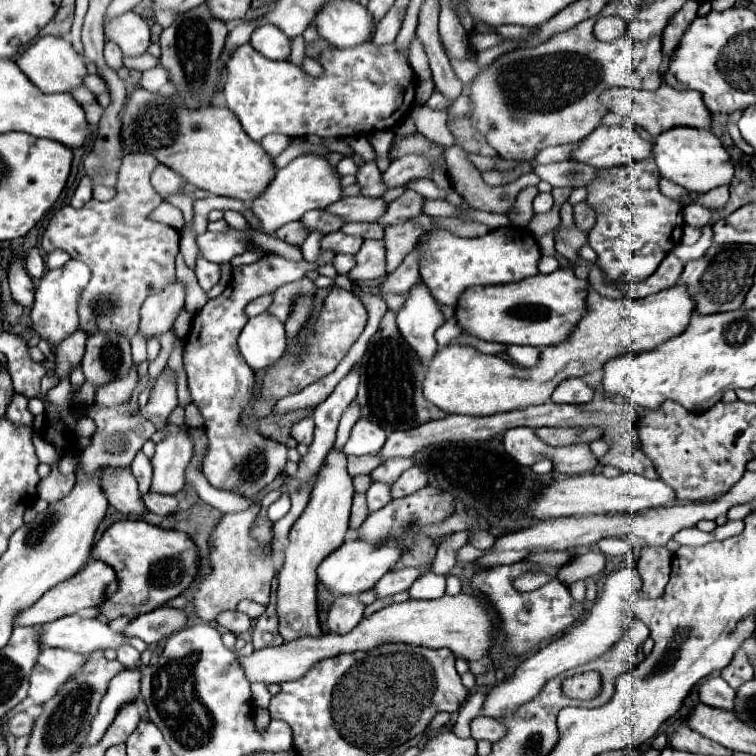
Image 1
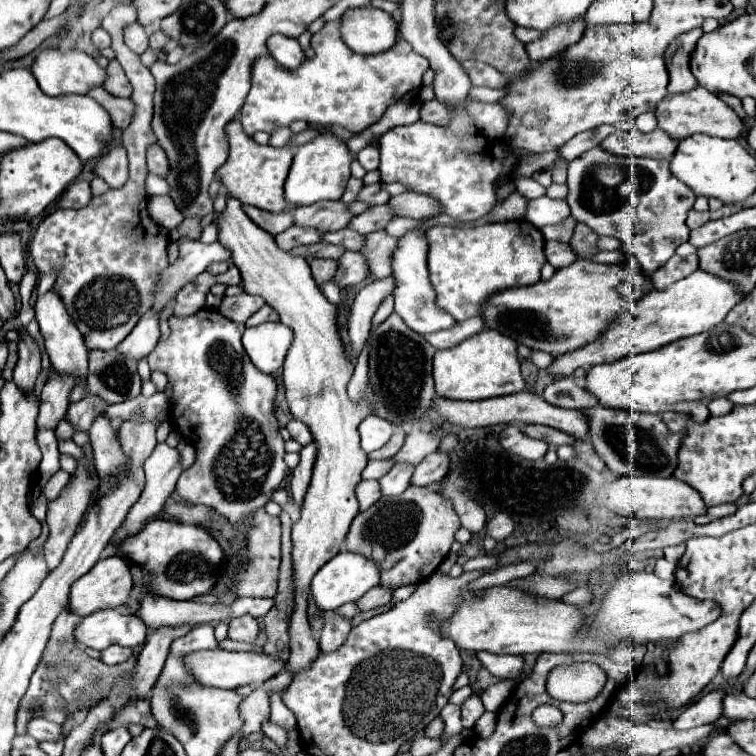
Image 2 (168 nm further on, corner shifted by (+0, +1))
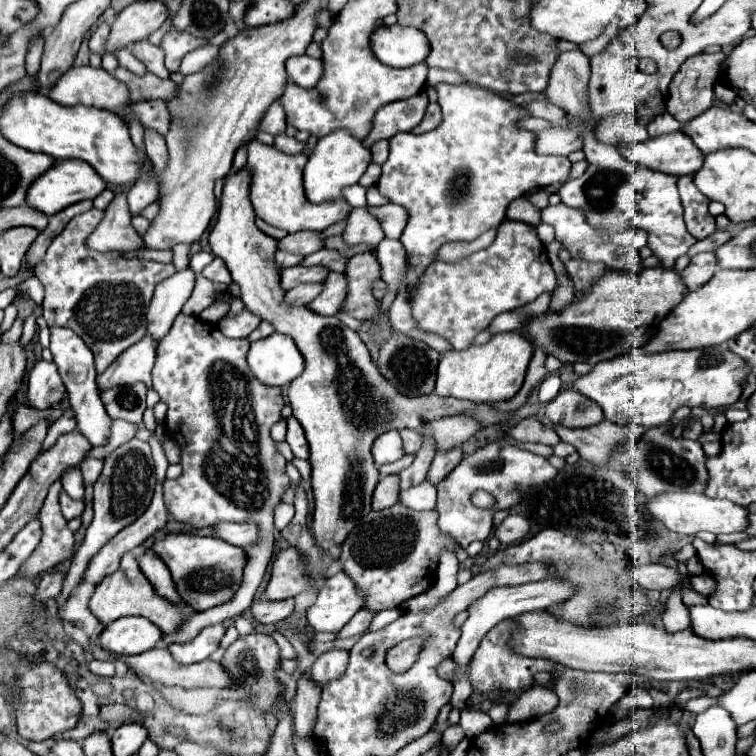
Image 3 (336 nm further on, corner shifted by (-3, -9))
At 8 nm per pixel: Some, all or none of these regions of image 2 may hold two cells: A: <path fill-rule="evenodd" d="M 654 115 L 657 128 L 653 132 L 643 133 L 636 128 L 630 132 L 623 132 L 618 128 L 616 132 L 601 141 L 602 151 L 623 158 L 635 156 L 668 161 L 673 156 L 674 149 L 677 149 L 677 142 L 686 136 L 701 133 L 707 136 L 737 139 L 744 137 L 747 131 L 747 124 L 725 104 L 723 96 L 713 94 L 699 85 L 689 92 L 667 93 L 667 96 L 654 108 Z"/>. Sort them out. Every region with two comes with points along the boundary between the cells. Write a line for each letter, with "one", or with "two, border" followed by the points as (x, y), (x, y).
A: two, border (657, 127), (667, 134), (677, 141)

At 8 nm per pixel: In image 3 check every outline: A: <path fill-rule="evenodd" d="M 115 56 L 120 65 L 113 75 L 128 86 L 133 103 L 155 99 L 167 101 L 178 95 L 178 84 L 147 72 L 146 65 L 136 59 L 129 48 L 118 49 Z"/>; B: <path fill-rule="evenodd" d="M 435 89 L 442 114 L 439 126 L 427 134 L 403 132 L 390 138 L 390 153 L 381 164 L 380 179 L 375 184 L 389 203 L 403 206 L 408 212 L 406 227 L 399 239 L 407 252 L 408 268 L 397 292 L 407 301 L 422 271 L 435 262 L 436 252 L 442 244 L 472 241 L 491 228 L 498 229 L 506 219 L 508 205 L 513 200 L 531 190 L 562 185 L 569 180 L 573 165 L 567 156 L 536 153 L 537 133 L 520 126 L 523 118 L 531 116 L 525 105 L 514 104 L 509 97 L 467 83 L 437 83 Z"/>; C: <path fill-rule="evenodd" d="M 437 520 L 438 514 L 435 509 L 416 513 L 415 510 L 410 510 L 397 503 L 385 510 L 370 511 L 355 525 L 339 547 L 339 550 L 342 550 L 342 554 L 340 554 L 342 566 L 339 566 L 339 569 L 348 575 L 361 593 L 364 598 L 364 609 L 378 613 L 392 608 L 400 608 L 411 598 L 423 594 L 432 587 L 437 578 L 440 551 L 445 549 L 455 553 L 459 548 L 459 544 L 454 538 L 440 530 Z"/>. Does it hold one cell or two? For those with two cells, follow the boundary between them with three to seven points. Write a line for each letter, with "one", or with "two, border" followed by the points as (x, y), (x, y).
A: two, border (119, 66), (121, 65), (138, 75), (147, 72)
B: one
C: one

